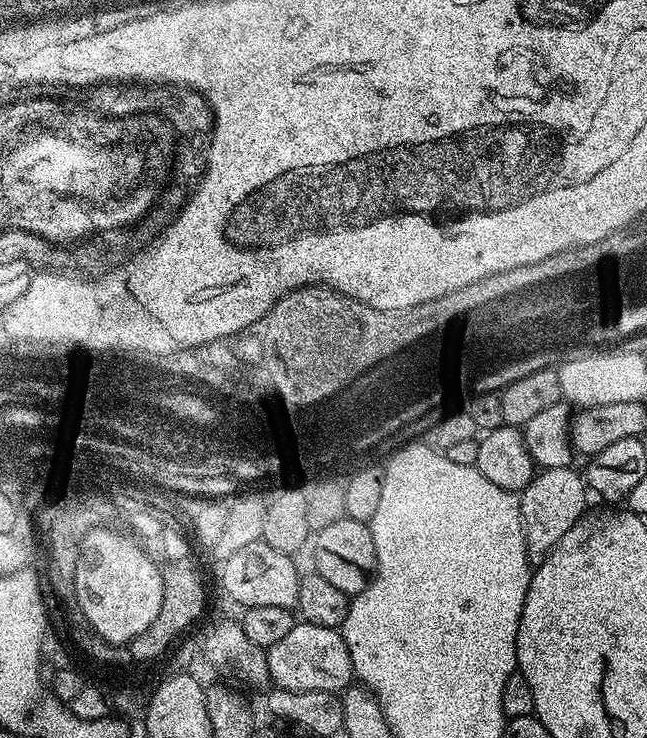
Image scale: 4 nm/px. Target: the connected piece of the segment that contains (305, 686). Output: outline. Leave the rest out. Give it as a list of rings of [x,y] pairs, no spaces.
[[[297,622],[290,634],[274,642],[274,646],[267,649],[267,653],[268,679],[277,688],[295,692],[318,690],[340,694],[354,680],[350,650],[343,636],[334,628]]]

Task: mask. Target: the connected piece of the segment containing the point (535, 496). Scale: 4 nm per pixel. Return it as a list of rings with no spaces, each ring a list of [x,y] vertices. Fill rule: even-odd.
[[[569,466],[537,471],[532,481],[519,493],[526,554],[533,565],[546,559],[552,547],[562,538],[562,534],[566,534],[566,530],[570,530],[570,526],[574,526],[574,522],[578,522],[589,507],[587,504],[590,489],[585,477],[581,473],[579,476],[574,469],[575,467]]]

